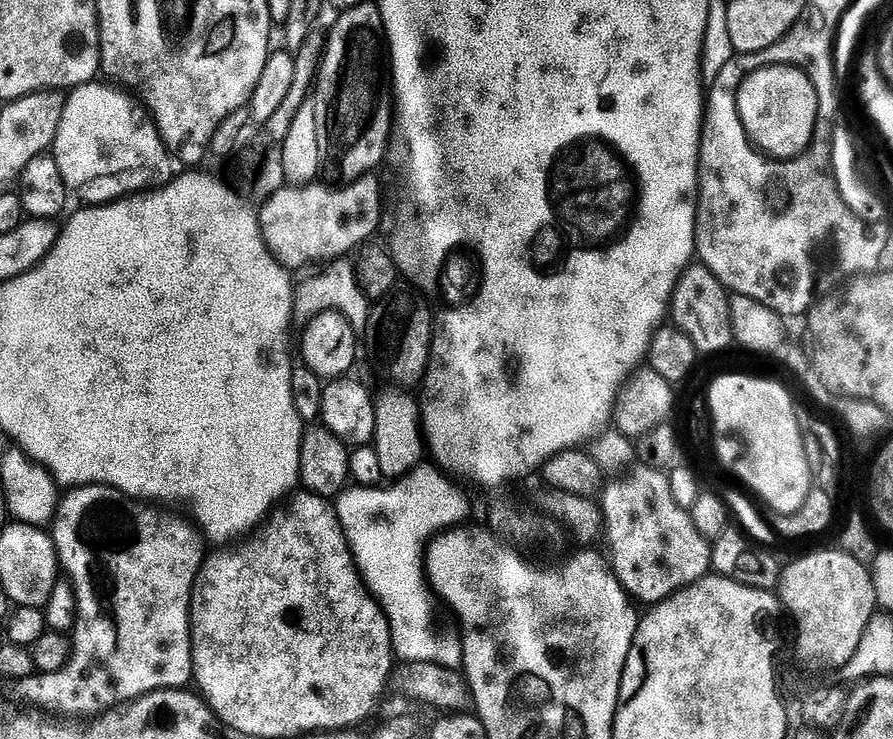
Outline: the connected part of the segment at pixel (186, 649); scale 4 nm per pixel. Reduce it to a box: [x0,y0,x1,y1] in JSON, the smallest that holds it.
[23,484,206,718]

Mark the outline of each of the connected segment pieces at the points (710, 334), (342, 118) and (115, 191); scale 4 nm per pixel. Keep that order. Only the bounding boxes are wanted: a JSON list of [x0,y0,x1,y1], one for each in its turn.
[[668,262,733,353],[318,2,394,181],[54,83,174,206]]

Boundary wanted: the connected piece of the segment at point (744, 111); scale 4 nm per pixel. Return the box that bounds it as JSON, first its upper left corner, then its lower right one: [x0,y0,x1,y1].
[734,60,822,162]

